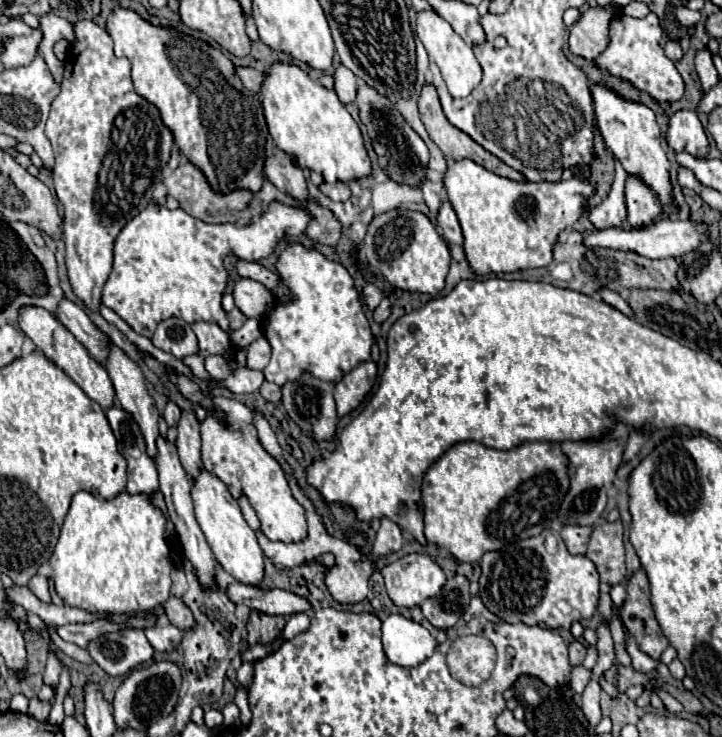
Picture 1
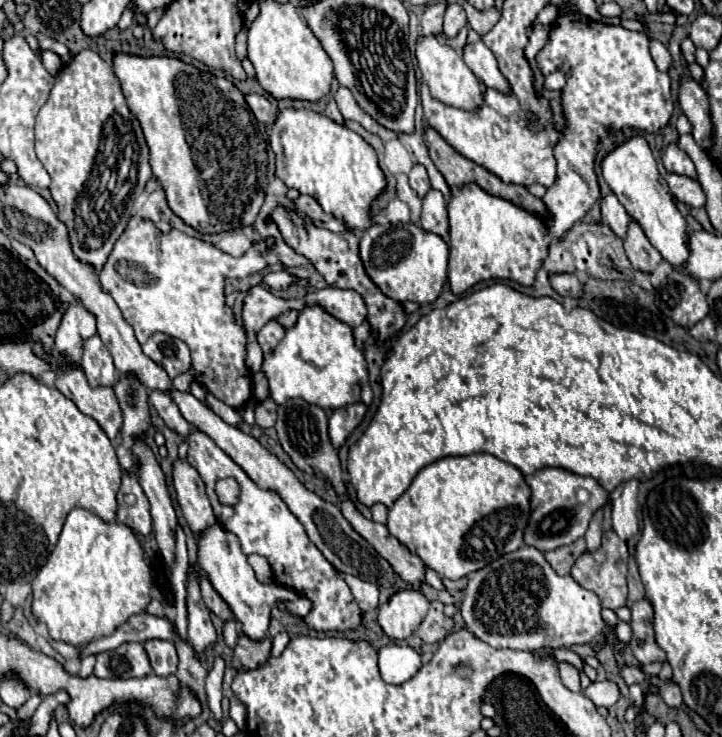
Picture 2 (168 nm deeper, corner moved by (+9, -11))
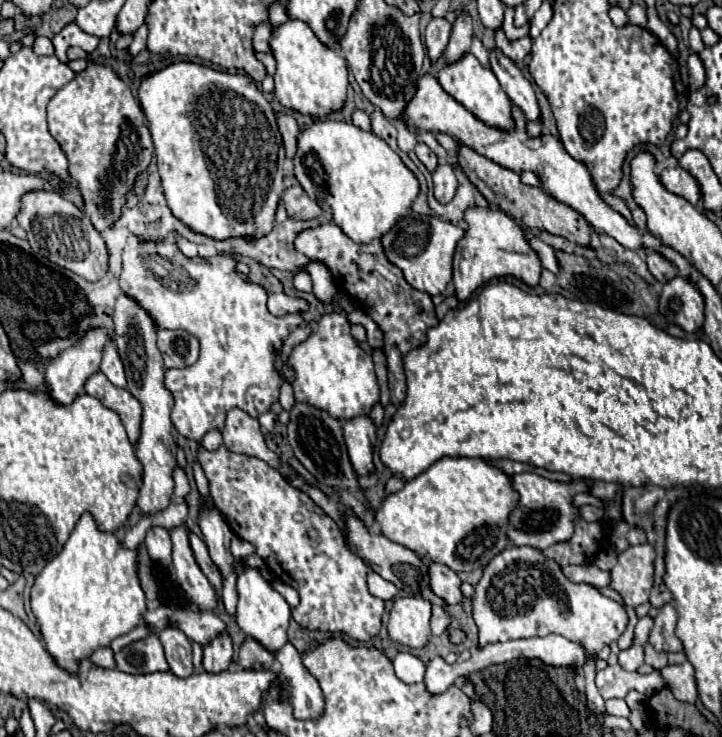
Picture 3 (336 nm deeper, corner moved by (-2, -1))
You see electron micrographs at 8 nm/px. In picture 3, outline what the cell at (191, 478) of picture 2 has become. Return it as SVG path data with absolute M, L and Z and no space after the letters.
M200 504L200 528L204 534L204 542L210 550L212 562L218 566L222 578L226 578L232 572L234 556L230 554L230 540L232 530L226 524L226 518L220 514L220 510L212 508L208 510L206 504Z

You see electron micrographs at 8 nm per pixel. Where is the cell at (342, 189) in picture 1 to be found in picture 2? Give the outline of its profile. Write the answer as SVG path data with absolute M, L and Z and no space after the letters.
M299 196L295 200L295 206L297 206L297 210L305 212L311 220L323 220L325 222L325 220L331 218L331 214L327 214L313 196Z

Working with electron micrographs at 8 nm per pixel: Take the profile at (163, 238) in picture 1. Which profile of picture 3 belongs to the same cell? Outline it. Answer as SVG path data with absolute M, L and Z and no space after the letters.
M132 236L122 252L120 288L124 294L136 298L136 302L140 302L140 306L152 314L158 328L180 328L200 340L200 356L192 366L184 370L166 370L166 386L176 400L172 410L172 424L184 438L200 442L206 432L224 430L226 412L230 408L240 408L256 418L268 412L274 402L278 402L282 376L274 366L276 352L282 348L286 336L304 324L304 318L300 314L290 314L284 318L272 316L266 308L268 292L264 286L238 278L232 258L186 258L172 240L140 242Z

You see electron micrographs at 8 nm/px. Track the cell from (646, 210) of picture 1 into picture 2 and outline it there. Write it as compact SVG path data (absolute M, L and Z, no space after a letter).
M635 220L629 222L627 236L625 236L623 242L625 242L627 258L633 264L633 268L641 268L643 272L653 272L655 266L661 262L661 254L649 242L649 238L643 232L643 228Z

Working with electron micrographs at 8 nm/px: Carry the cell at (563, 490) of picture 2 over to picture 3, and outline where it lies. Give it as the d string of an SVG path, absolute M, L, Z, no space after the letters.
M516 474L512 476L512 488L518 492L518 510L514 506L514 510L508 516L508 538L514 546L530 546L530 548L538 548L544 550L548 546L552 546L554 542L566 542L568 538L572 538L572 518L580 516L578 508L572 506L572 498L578 492L588 492L588 484L584 480L576 480L574 484L564 484L564 482L552 482L546 480L538 474Z

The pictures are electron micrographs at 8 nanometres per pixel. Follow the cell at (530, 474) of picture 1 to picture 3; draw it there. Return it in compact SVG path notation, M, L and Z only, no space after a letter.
M442 458L428 470L406 482L402 490L384 498L376 510L374 520L380 524L380 534L392 542L406 546L418 556L446 564L450 570L476 570L486 566L496 554L508 546L508 514L516 506L516 492L512 490L510 476L486 464L482 458Z

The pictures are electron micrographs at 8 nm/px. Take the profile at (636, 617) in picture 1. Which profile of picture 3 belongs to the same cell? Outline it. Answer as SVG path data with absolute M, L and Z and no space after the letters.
M674 604L660 608L660 614L654 618L654 628L650 632L650 644L658 652L684 652L682 642L676 638L674 628L678 622L678 612Z

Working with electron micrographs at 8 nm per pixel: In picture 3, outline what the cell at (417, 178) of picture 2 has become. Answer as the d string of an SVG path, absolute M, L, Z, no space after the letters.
M416 144L416 156L418 156L418 160L430 170L430 172L434 172L434 168L438 166L438 158L436 158L436 154L426 146L426 144Z

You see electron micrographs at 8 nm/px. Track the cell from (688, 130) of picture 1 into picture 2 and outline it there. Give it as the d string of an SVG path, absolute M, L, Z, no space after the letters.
M677 142L665 146L663 150L663 166L667 168L667 172L675 172L675 174L683 174L683 176L697 176L693 160L689 158L689 154L685 150L679 148Z

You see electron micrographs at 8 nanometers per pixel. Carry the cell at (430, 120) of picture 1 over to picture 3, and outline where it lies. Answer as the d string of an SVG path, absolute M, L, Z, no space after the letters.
M460 146L458 160L460 160L460 166L462 166L464 174L468 176L468 180L486 196L486 200L492 206L502 208L506 214L510 214L514 220L522 222L530 230L546 230L546 232L562 236L578 246L590 246L590 236L594 230L586 222L586 218L582 214L578 214L574 208L548 198L548 194L544 194L544 190L540 190L540 188L522 184L522 180L516 172L502 168L500 164L476 154L474 150L468 150L468 146Z

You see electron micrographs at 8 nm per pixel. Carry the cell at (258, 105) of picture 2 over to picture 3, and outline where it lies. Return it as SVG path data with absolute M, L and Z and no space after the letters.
M276 114L278 118L278 126L280 126L280 134L284 140L284 148L286 148L286 158L292 160L292 156L296 154L296 140L300 134L300 128L296 124L296 120L290 114Z

